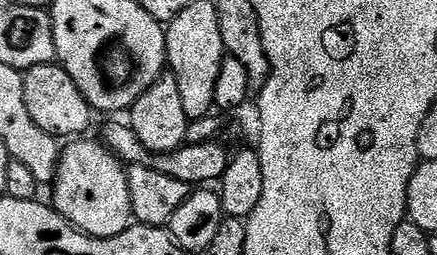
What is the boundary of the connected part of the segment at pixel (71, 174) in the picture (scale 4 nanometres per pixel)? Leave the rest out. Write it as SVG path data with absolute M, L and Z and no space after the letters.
M82 137L77 141L67 143L70 144L67 147L65 144L64 150L58 156L58 172L52 184L54 210L59 211L73 227L77 227L79 231L97 239L116 237L120 233L124 233L132 225L132 197L128 193L127 168L122 160L117 159L106 148L105 143L101 141L93 143L90 137Z

